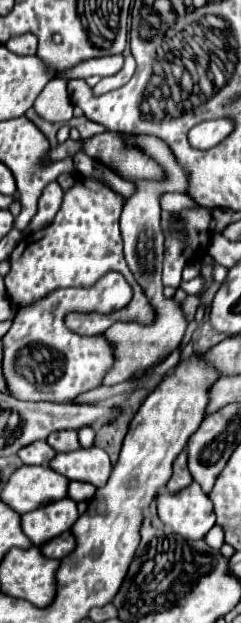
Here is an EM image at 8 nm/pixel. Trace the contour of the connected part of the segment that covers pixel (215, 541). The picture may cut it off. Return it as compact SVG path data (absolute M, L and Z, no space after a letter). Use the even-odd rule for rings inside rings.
M215 525L215 527L209 531L209 535L205 535L205 541L209 543L209 547L219 549L219 547L225 543L225 539L223 539L223 531L221 531L221 525Z

